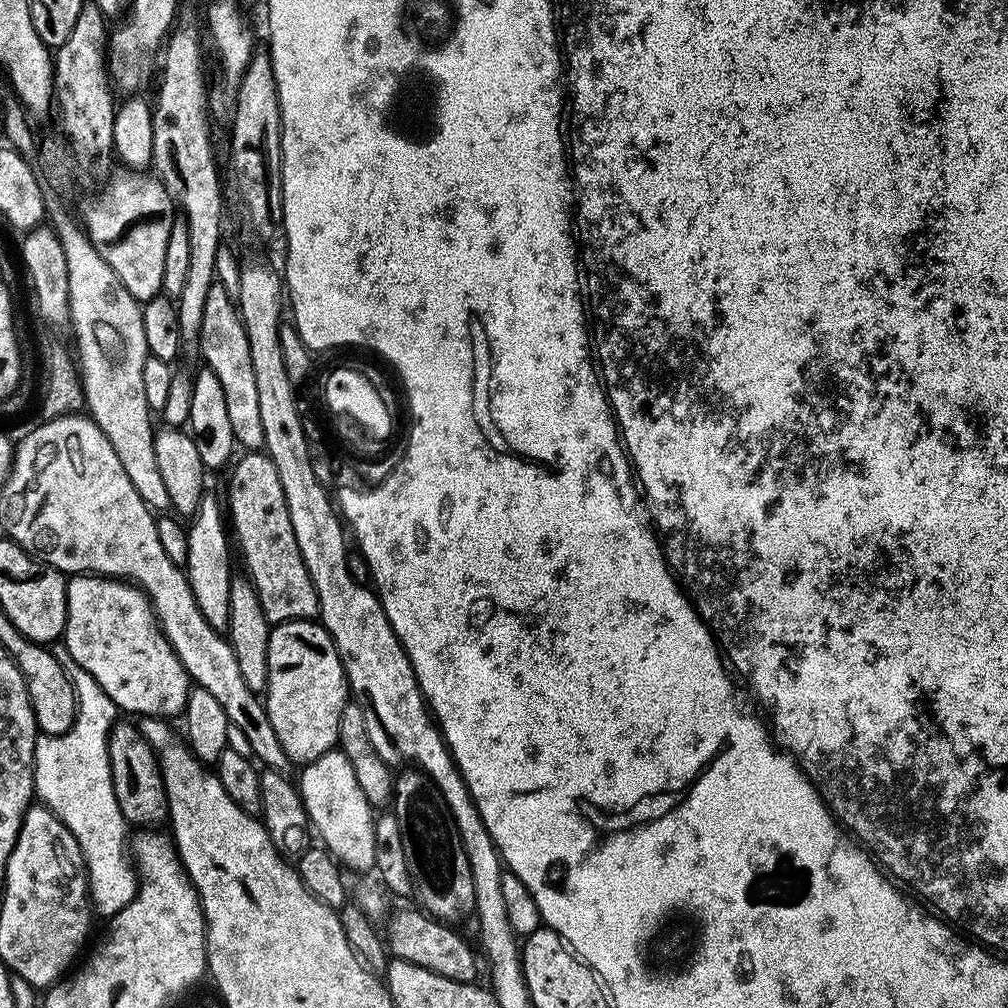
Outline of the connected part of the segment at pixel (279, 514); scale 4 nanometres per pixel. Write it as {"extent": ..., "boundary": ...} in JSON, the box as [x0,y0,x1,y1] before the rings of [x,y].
{"extent":[226,450,320,626],"boundary":[[[248,450],[243,455],[240,461],[239,459],[235,461],[236,469],[233,470],[232,481],[228,484],[226,508],[230,513],[230,528],[234,533],[235,543],[236,540],[240,543],[240,552],[244,555],[245,566],[248,567],[247,575],[252,585],[256,587],[258,602],[262,602],[262,610],[266,614],[268,623],[273,626],[291,620],[315,621],[320,615],[318,594],[306,570],[306,562],[302,562],[302,550],[298,550],[298,541],[294,539],[294,526],[290,526],[290,510],[286,510],[286,494],[282,494],[278,469],[263,451]]]}

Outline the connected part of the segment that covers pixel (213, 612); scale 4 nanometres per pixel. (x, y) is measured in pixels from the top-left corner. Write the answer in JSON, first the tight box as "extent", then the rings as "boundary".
{"extent":[186,490,234,629],"boundary":[[[212,490],[205,491],[204,497],[200,499],[198,510],[190,517],[186,531],[188,533],[186,575],[194,598],[198,602],[198,610],[202,610],[202,618],[206,618],[206,622],[210,622],[212,628],[227,629],[230,614],[230,586],[234,573],[232,573],[232,552],[228,549],[230,532],[226,527],[226,512],[222,507],[221,497],[219,500]]]}

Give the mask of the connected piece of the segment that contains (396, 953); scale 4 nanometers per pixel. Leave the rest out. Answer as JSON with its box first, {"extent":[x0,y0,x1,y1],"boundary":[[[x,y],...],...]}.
{"extent":[386,910,477,984],"boundary":[[[415,910],[416,912],[396,912],[393,911],[391,913],[390,919],[392,918],[392,921],[388,924],[388,934],[386,933],[386,947],[387,951],[391,953],[393,957],[397,960],[405,960],[406,962],[410,962],[414,966],[422,966],[426,970],[430,970],[434,974],[442,974],[442,978],[450,978],[454,982],[458,982],[459,984],[470,984],[473,983],[477,979],[476,977],[476,956],[477,953],[474,951],[472,953],[472,948],[470,945],[467,944],[466,941],[463,940],[462,937],[459,936],[458,933],[456,933],[457,929],[452,926],[445,926],[441,921],[432,919],[431,916],[425,914],[423,911]]]}

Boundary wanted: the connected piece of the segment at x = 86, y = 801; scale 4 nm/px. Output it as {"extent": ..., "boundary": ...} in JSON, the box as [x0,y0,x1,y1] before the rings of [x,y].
{"extent":[34,643,138,918],"boundary":[[[53,643],[50,651],[56,655],[58,662],[66,670],[72,687],[76,689],[76,720],[72,723],[71,730],[61,736],[37,735],[34,792],[39,803],[45,804],[67,826],[70,834],[78,838],[78,846],[82,846],[82,854],[88,867],[88,895],[92,898],[95,911],[99,915],[101,912],[104,918],[111,918],[118,914],[118,910],[125,908],[138,891],[138,872],[130,859],[130,828],[124,822],[122,810],[118,810],[118,798],[114,798],[108,757],[108,738],[113,724],[117,723],[118,709],[106,690],[102,690],[102,686],[98,686],[98,682],[94,682],[94,678],[86,674],[86,670],[82,670],[82,666],[74,662],[74,658],[70,658],[68,647],[64,643]]]}

